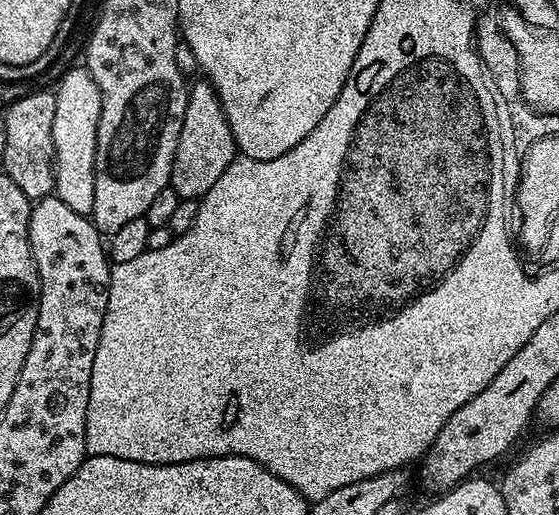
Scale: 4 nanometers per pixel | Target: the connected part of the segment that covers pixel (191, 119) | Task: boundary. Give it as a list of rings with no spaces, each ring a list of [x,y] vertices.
[[[200,78],[188,90],[186,114],[182,114],[182,134],[178,134],[178,146],[174,150],[170,186],[181,200],[199,200],[222,178],[222,170],[238,155],[236,139],[230,122],[222,110],[222,102],[207,79]]]

